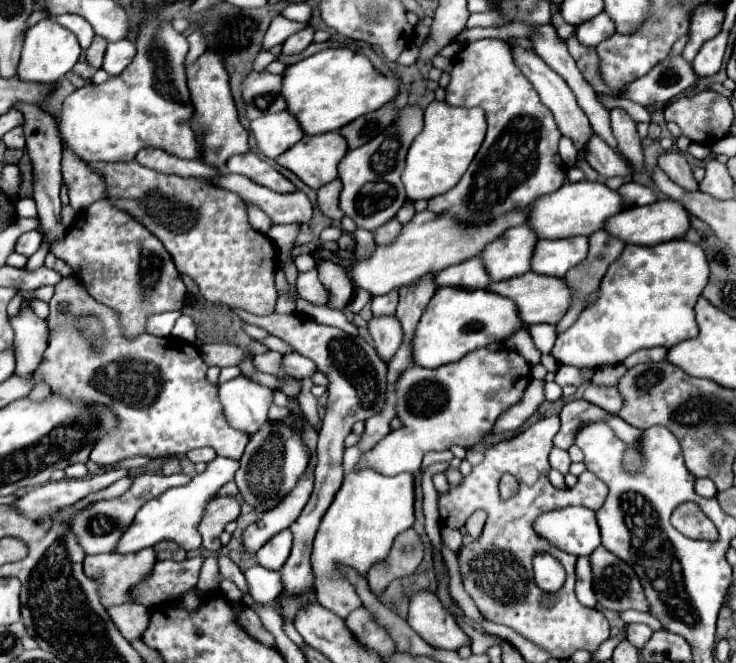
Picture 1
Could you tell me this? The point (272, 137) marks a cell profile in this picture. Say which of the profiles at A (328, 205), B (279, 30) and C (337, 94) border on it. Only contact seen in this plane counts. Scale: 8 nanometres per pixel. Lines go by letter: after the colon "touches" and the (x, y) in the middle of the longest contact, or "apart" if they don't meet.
A: apart
B: apart
C: touches (296, 121)

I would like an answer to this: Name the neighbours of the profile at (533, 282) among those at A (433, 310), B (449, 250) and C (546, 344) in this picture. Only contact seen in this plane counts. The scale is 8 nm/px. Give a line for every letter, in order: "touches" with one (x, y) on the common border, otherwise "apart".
A: touches (508, 299)
B: apart
C: touches (540, 323)

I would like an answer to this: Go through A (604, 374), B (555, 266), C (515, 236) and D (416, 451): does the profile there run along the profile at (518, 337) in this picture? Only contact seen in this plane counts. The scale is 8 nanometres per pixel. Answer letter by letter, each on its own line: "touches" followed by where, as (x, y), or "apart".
A: apart
B: apart
C: apart
D: touches (518, 353)

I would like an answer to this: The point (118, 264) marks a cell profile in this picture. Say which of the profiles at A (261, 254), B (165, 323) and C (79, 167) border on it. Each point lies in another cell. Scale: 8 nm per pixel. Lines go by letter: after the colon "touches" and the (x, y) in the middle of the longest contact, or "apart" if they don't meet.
A: touches (148, 231)
B: touches (156, 314)
C: touches (90, 204)

